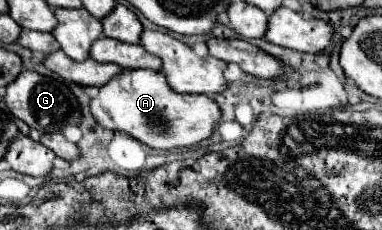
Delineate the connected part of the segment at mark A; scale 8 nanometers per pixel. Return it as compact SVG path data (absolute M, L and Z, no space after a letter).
M122 70L104 86L98 88L98 96L90 100L90 112L94 120L108 130L120 130L128 136L136 138L138 142L154 148L154 150L172 150L172 148L188 148L212 136L214 126L220 122L220 108L218 104L206 94L174 94L168 90L166 78L154 70Z

